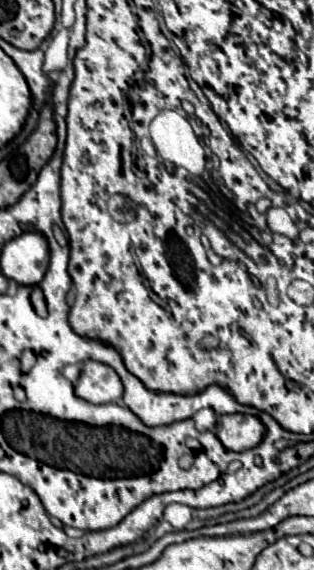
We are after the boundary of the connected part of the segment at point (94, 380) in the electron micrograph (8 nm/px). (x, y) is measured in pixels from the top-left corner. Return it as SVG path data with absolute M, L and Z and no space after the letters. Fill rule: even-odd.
M87 360L75 382L75 394L91 404L109 404L121 400L123 386L111 366Z

